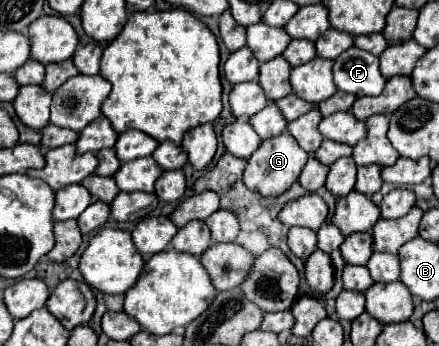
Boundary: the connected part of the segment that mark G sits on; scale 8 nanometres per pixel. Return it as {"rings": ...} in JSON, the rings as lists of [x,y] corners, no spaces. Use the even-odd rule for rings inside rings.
{"rings":[[[285,130],[285,132],[281,132],[281,136],[263,140],[261,146],[257,148],[257,152],[253,152],[253,156],[247,158],[247,166],[243,172],[243,184],[251,192],[257,192],[261,196],[281,196],[299,178],[307,158],[309,156],[299,148],[297,140]]]}

